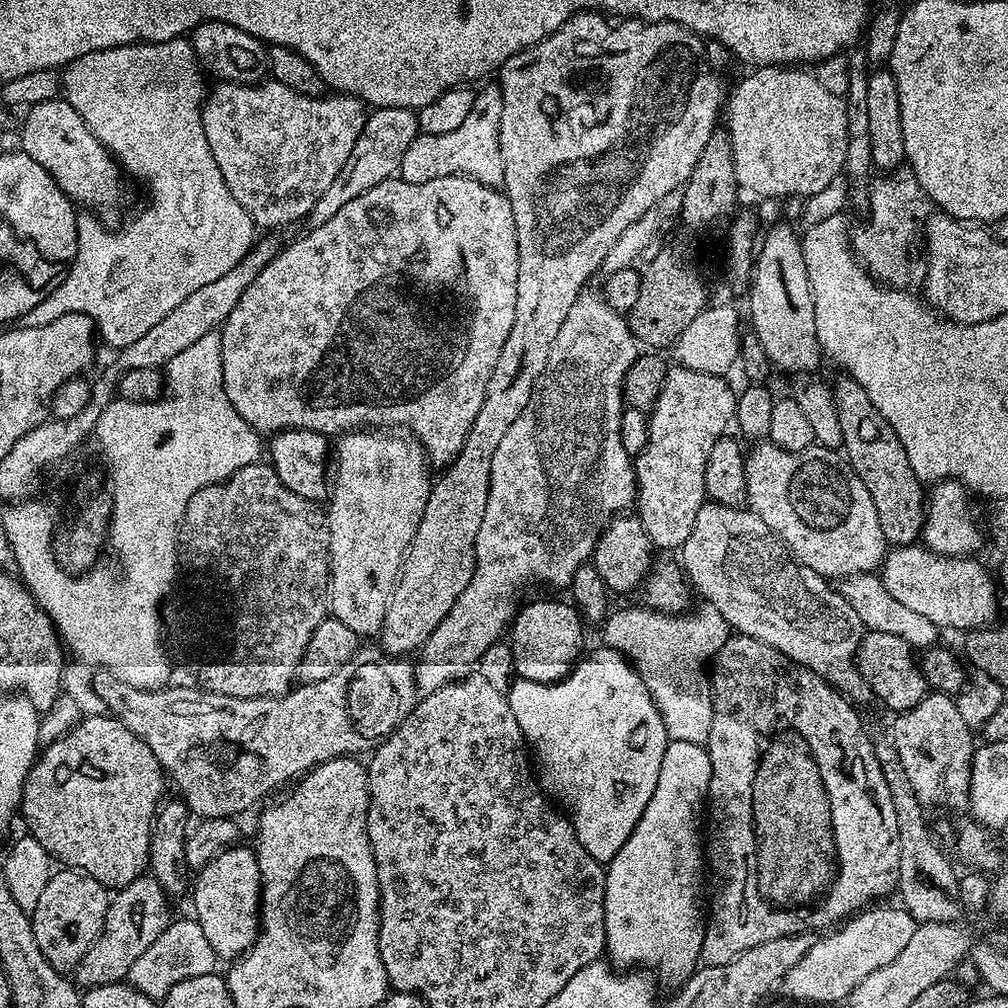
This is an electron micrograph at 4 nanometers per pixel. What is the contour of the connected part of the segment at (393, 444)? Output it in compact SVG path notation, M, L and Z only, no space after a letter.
M348 430L339 437L340 440L334 444L334 464L336 460L336 485L331 485L330 499L327 501L328 512L326 508L326 543L328 546L328 602L330 612L335 619L346 622L350 630L354 630L357 637L364 636L375 637L380 631L382 622L386 618L386 606L392 597L392 588L396 584L396 577L400 575L400 566L404 562L404 553L407 552L414 534L418 530L418 522L422 522L422 514L426 510L426 502L430 491L430 479L428 480L428 471L430 465L424 455L424 450L420 446L419 440L404 436L392 436L388 430L364 430L368 432L352 432Z

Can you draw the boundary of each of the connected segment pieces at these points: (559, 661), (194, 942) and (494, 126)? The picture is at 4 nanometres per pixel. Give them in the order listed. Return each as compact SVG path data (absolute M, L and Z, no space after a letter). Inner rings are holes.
M536 600L517 611L510 625L510 643L514 654L514 666L516 676L530 682L542 682L543 684L555 684L563 680L581 659L580 647L584 644L584 628L582 617L571 603L559 604L556 600Z
M188 918L188 920L173 919L166 931L158 936L158 942L154 942L154 946L148 947L135 960L134 966L130 966L126 980L133 988L149 996L151 1000L160 1002L163 1001L166 994L170 994L170 990L174 990L174 986L178 986L178 982L186 982L186 978L198 978L202 974L216 972L218 968L216 964L218 965L218 958L214 954L214 946L210 946L206 934L202 934L202 926L199 922L194 918Z
M492 82L476 92L474 106L470 106L470 114L466 114L462 126L450 130L450 134L441 136L423 134L416 136L414 142L410 142L410 150L402 154L399 179L417 184L430 182L434 178L443 176L469 176L472 180L499 189L504 183L502 146L500 145L503 101L504 95L499 83Z

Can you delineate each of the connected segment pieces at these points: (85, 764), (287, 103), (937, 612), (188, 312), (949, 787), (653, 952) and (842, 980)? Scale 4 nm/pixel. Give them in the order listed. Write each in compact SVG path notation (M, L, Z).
M111 714L103 715L85 715L80 723L75 724L65 736L58 738L53 744L47 745L37 755L36 763L28 771L28 777L24 779L24 789L22 790L18 812L21 817L24 815L24 824L28 827L25 828L27 835L33 836L38 842L42 842L42 846L48 852L49 856L52 857L53 861L60 863L61 860L61 865L64 868L74 868L86 873L90 878L97 880L103 888L119 890L126 887L130 882L134 882L139 876L145 875L146 869L148 868L152 823L156 820L156 809L160 807L166 796L166 793L164 793L166 773L160 767L158 758L154 758L154 750L150 750L150 746L146 746L146 742L142 742L142 738L138 738L138 734L131 732L115 716Z
M268 78L265 80L265 84L256 84L257 82L217 83L217 88L209 96L207 93L203 97L200 121L202 122L203 143L210 150L214 162L230 190L230 194L238 202L238 206L242 206L242 210L246 210L246 214L250 214L252 223L257 229L268 228L264 230L274 230L270 228L280 228L283 224L292 224L295 220L302 219L303 216L304 219L311 217L314 206L320 201L322 194L326 194L330 182L334 182L334 178L338 178L338 170L342 170L342 166L346 166L346 158L350 158L350 150L354 150L354 142L358 142L358 134L362 134L362 126L366 119L366 105L363 100L347 94L328 94L332 96L324 96L325 94L296 92L290 86L282 86L274 79Z
M896 546L885 555L878 575L886 590L890 590L902 606L914 610L914 614L922 614L922 618L937 629L971 630L981 627L984 604L992 604L996 600L998 584L993 573L991 576L976 558L940 556L919 548Z
M265 235L253 243L250 251L243 256L242 261L233 269L222 274L215 282L202 286L199 290L188 295L186 299L178 304L161 322L158 322L153 329L142 334L135 342L122 349L119 349L113 356L114 364L112 370L116 374L122 374L136 369L152 369L165 367L170 359L174 358L181 350L186 350L193 342L198 342L203 335L215 331L220 325L223 325L226 317L234 310L234 306L241 300L246 287L250 286L254 279L261 273L262 269L277 255L280 249L280 242Z
M929 691L928 695L910 710L899 713L890 729L894 746L898 750L898 758L902 758L902 770L906 770L906 778L910 778L910 786L914 786L914 794L925 809L945 808L948 812L965 811L970 798L970 774L972 773L973 729L969 728L966 718L958 714L958 706L951 695Z
M669 740L666 746L666 754L662 754L662 770L658 770L658 786L654 786L654 794L650 797L650 802L646 806L646 810L642 810L642 818L638 818L638 826L634 826L634 830L630 834L630 838L626 838L622 850L618 850L618 854L614 854L612 861L606 865L604 921L606 922L606 952L609 957L612 955L610 957L611 963L624 970L631 969L633 966L643 966L645 969L660 968L661 978L666 983L673 984L673 986L683 984L701 963L700 951L702 950L702 942L704 941L706 916L703 911L700 913L700 899L703 896L705 899L706 896L706 852L702 847L700 816L702 820L702 813L705 811L706 801L708 799L711 773L710 754L705 745L695 744L694 742Z
M880 906L869 907L841 923L835 930L813 939L810 950L806 950L804 957L783 978L782 992L789 996L784 995L789 1001L809 1000L812 1004L847 1001L848 995L854 986L858 986L858 982L862 982L862 978L874 974L874 970L886 966L886 962L894 962L894 958L902 954L906 942L914 938L914 930L918 926L915 918L902 906L876 907Z

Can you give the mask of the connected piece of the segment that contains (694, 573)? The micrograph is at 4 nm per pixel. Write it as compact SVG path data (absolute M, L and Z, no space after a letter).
M715 502L704 503L698 510L690 536L678 549L678 560L689 585L697 593L701 592L703 599L712 604L722 618L726 618L729 629L774 646L774 650L818 674L857 705L873 699L872 689L864 681L856 662L866 629L858 614L854 614L854 606L850 606L850 602L846 602L844 595L833 585L831 588L825 577L793 559L756 512L739 507L728 508Z

